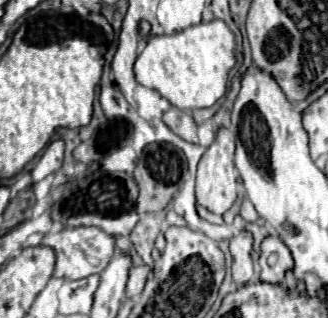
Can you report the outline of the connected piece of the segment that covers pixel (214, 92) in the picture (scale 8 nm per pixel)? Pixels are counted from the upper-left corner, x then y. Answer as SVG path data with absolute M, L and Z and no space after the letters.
M209 21L187 27L173 35L149 37L145 49L137 55L133 71L137 83L155 89L173 107L193 111L211 107L227 91L229 71L235 65L235 37L225 21Z

